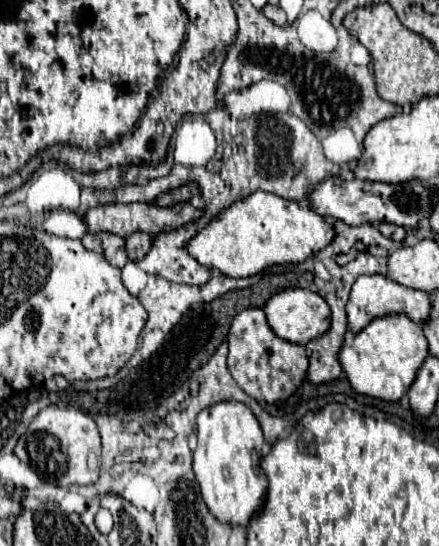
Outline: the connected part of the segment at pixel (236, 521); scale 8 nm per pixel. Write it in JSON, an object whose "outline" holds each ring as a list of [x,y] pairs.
{"outline":[[[221,401],[197,415],[197,449],[193,471],[205,505],[221,523],[247,527],[267,499],[267,477],[261,471],[263,431],[251,409],[237,401]]]}

